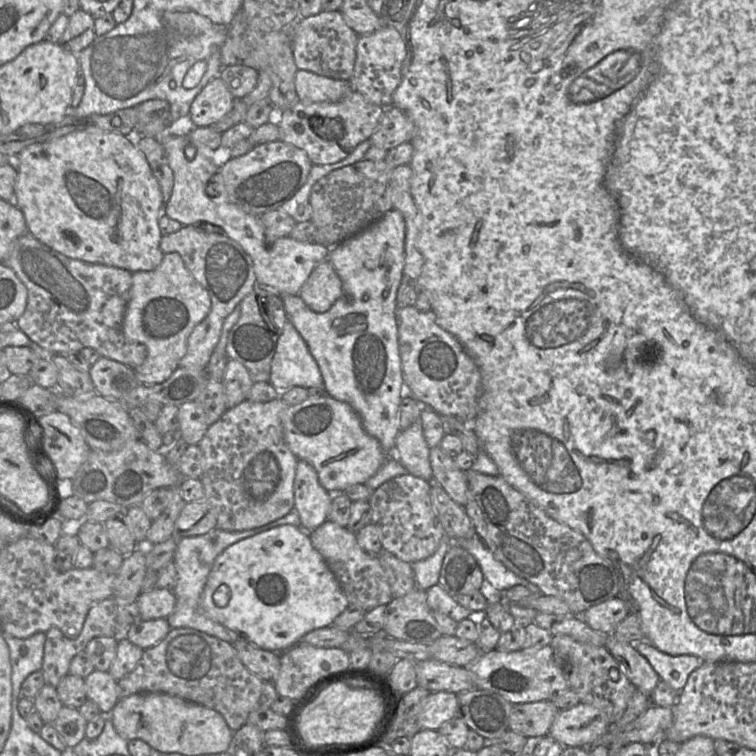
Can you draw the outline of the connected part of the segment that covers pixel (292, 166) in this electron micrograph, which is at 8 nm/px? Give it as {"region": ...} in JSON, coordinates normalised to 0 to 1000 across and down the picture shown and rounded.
{"region":[[[366,185],[337,192],[327,204],[304,209],[288,229],[295,235],[302,266],[328,283],[345,286],[384,265],[403,243],[413,218],[402,198]]]}

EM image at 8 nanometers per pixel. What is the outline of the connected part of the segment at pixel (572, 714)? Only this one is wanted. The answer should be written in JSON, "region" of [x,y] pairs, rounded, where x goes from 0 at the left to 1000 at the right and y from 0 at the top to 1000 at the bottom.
{"region":[[[774,930],[741,939],[725,972],[746,988],[779,987],[804,967],[808,959],[803,944]]]}

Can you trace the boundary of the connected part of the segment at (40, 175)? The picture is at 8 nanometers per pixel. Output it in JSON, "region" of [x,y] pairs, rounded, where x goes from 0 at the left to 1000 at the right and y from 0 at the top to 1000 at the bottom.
{"region":[[[115,171],[98,173],[86,180],[70,184],[60,189],[42,190],[32,196],[19,213],[24,231],[19,247],[19,270],[29,279],[36,307],[41,308],[50,319],[83,336],[85,339],[120,349],[160,354],[173,361],[181,358],[201,358],[206,356],[217,340],[212,329],[214,310],[209,291],[217,284],[217,266],[212,245],[201,229],[190,205],[180,194],[180,185],[173,180],[165,180],[134,171]]]}

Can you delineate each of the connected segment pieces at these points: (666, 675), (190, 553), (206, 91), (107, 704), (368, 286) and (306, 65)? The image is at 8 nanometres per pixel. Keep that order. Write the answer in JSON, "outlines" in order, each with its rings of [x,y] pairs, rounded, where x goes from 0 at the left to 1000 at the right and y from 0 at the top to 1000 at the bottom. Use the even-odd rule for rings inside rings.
{"outlines":[[[[854,845],[832,851],[856,872],[873,899],[881,902],[894,915],[899,915],[905,910],[911,893],[931,876],[918,866],[882,865]]],[[[389,671],[377,683],[340,698],[321,702],[298,702],[283,698],[269,708],[238,712],[234,717],[234,725],[229,739],[234,755],[234,769],[229,779],[233,799],[228,811],[221,816],[225,831],[259,832],[308,852],[316,844],[315,840],[307,833],[300,832],[295,827],[279,820],[265,807],[265,791],[274,770],[275,761],[282,750],[286,737],[300,724],[320,713],[376,693],[385,693],[392,697],[398,694],[396,679]]],[[[284,102],[257,130],[250,153],[258,168],[280,167],[306,147],[311,130],[291,102]]],[[[124,886],[112,897],[115,923],[126,929],[136,946],[146,946],[157,929],[156,901],[146,890]]],[[[519,276],[511,280],[500,292],[489,298],[487,302],[439,327],[434,337],[434,345],[439,349],[444,361],[452,372],[452,392],[431,413],[419,414],[413,411],[396,390],[369,390],[373,396],[377,413],[380,415],[380,422],[389,430],[392,437],[399,444],[407,458],[411,470],[422,484],[433,522],[448,530],[458,532],[470,542],[470,545],[478,554],[483,570],[500,582],[505,594],[513,602],[513,604],[517,604],[519,599],[521,598],[524,581],[526,574],[529,573],[528,541],[530,528],[533,526],[536,520],[536,507],[533,503],[530,472],[528,466],[528,446],[524,418],[524,392],[534,364],[536,313],[537,296],[534,287],[529,279]]],[[[448,13],[425,15],[406,24],[396,24],[380,38],[385,44],[386,69],[394,91],[439,104],[464,104],[475,46],[459,33]]]]}

